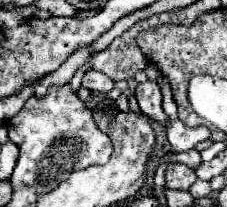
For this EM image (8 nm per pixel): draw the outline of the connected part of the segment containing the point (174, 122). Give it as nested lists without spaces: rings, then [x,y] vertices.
[[[158,77],[158,83],[162,85],[162,95],[164,95],[164,113],[168,115],[168,125],[166,125],[166,133],[168,133],[168,141],[174,147],[174,153],[180,151],[188,151],[194,149],[200,141],[206,141],[210,137],[210,129],[208,127],[186,127],[176,113],[176,103],[172,99],[170,93],[170,83],[168,77]]]

